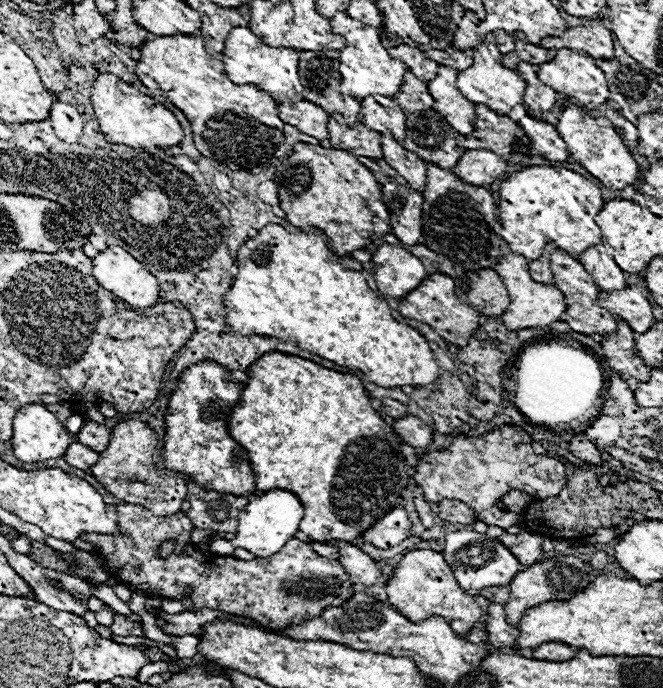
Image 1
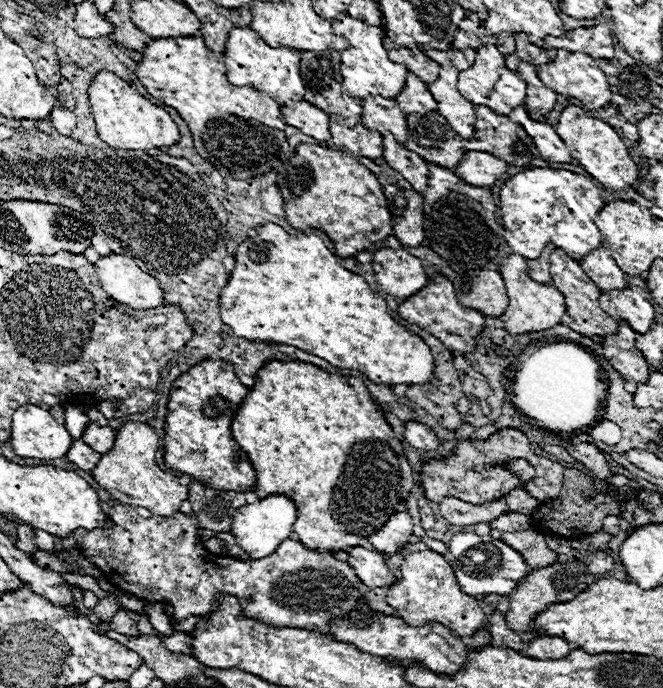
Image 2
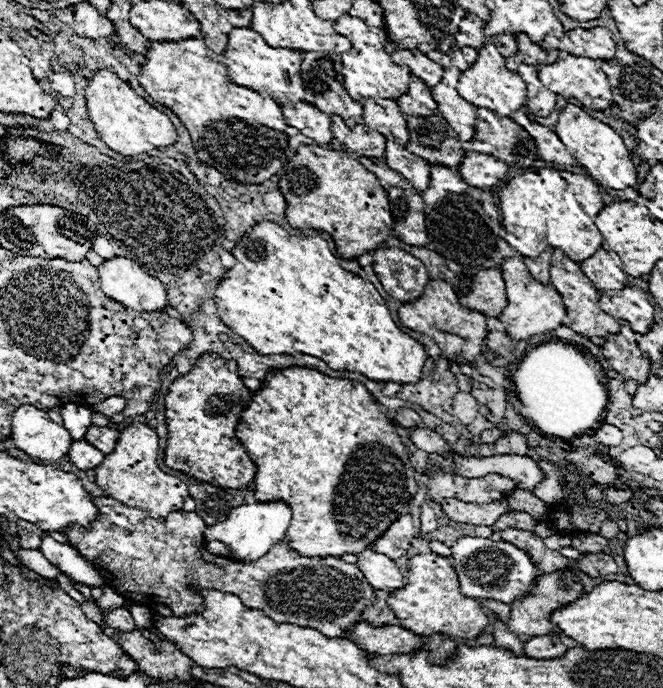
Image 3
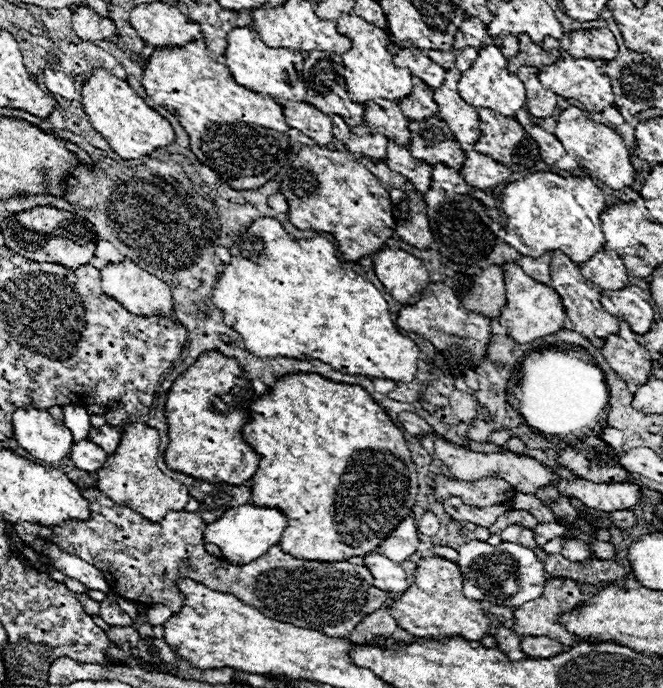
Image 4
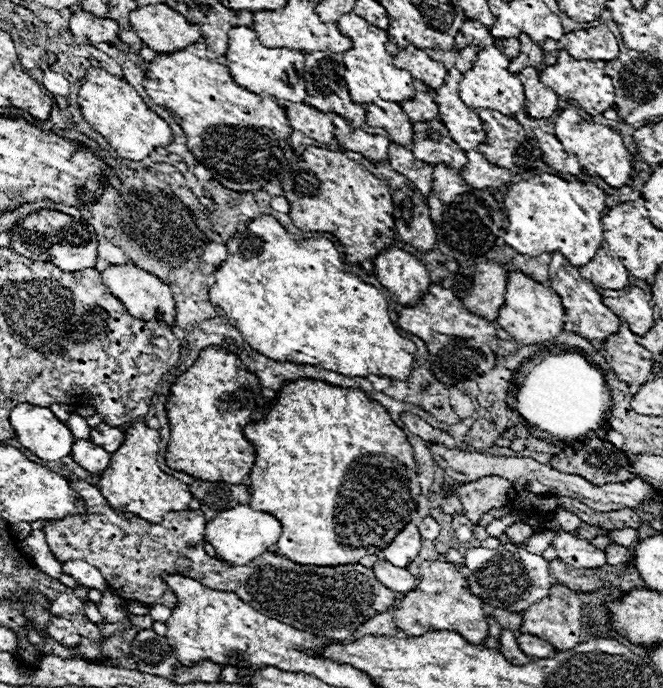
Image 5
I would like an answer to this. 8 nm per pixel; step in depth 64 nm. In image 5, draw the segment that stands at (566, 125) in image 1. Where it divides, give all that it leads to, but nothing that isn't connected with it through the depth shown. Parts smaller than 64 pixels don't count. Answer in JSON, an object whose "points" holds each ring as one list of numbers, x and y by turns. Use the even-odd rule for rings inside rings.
{"points":[[566,108,556,118,556,138,562,142,566,152,570,152,578,158,578,162,582,164,582,168,588,174,596,172,592,176,602,178,612,188,618,188,618,186,624,186,630,182,630,172,632,172,630,160,632,160,632,156,624,148,624,142,614,128,608,128,602,124,590,124,582,116,576,114,576,108]]}

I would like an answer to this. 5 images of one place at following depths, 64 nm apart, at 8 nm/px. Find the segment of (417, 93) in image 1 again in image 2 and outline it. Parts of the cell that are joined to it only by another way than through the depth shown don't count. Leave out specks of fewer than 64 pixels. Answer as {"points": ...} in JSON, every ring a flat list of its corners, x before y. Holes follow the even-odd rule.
{"points":[[412,72,406,78,406,88,402,90,402,94,396,96,396,102,406,114,424,114,436,110,436,100,432,98,428,84]]}

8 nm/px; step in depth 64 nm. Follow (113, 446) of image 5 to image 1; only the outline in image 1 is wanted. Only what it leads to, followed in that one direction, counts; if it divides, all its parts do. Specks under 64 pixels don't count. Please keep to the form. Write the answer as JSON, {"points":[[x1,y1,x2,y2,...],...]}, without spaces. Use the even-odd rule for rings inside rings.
{"points":[[90,420,82,426,82,432,78,432,76,438,78,438,80,444,90,446,94,452,104,452,108,442,110,442,110,428]]}

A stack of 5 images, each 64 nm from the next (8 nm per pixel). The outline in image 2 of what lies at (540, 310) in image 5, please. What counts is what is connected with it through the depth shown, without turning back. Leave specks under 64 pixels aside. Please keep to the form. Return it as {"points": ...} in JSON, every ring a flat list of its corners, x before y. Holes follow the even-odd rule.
{"points":[[510,254,502,260,500,264,500,274,504,278,506,290,508,290,508,298,510,304,506,308,506,312,500,316,500,320,506,324,506,332,512,336,520,336,520,334,528,334,528,332,540,332,540,330,548,330,554,328,556,324,560,324,560,318,566,314,566,304,564,304,564,296,550,284,538,284,528,276,528,268,526,268,526,258,518,256,518,254]]}

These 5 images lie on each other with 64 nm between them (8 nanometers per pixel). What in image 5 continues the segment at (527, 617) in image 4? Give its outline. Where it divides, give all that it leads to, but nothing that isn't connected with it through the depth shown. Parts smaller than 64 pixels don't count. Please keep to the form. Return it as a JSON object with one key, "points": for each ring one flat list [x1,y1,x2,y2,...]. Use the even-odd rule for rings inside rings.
{"points":[[556,584,550,590,550,596,546,600,540,600,538,604,522,612,522,618,524,618,524,624,520,626,520,632,534,632,534,636,542,636,542,640,550,642,556,652,572,650,582,642,580,638,584,630,582,628,582,602,576,592,572,592,570,588,562,584]]}

